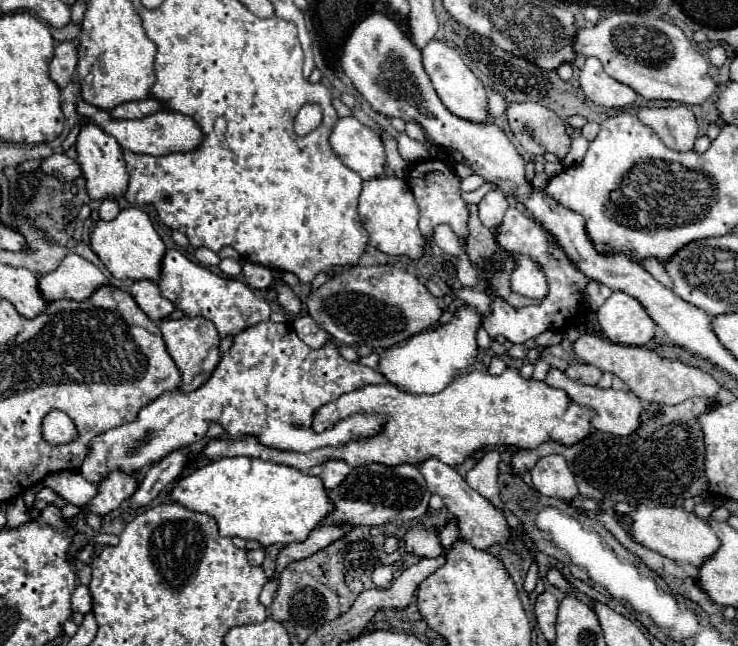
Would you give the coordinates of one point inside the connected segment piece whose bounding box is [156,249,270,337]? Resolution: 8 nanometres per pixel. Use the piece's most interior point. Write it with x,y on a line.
229,304

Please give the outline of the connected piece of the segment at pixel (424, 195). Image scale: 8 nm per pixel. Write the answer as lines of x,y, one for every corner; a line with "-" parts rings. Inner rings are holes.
422,161
422,163
414,165
408,173
408,183
412,183
414,179
422,179
422,183
412,185
412,193
414,193
414,199
420,209
420,223
418,225
420,225
422,235
430,237
432,229
436,225
448,223
458,237
468,237
468,227
466,227
468,209
466,209
466,203
462,201
460,189
458,189
460,177
456,177
444,161

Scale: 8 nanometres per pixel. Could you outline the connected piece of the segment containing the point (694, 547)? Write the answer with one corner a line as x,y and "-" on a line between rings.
618,501
614,503
612,511
618,519
624,519
624,515
634,519
634,525
628,527
628,533
636,543
672,559
678,565
690,564
700,567
702,561
720,547
716,533
694,511
688,513
682,507
674,507
674,505
646,507
644,503
632,503
632,501

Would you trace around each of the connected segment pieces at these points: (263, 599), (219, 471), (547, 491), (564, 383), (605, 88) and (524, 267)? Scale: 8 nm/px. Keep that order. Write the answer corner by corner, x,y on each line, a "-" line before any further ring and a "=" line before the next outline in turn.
268,581
268,583
264,585
264,589
262,589
262,593
260,593
260,603
262,603
262,605
270,607
272,597
274,597
274,593
276,593
276,587
278,587
276,581
=
224,457
208,463
202,469
190,471
186,477
180,477
176,487
172,489
172,499
180,505
186,505
192,511
208,513
218,521
218,529
222,537
242,537
258,541
260,545
290,545
308,539
308,535
324,523
328,511
332,511
332,499
328,499
328,491
320,477
306,475
290,465
280,465
272,461
262,461
254,457
=
560,455
542,457
532,467
530,475
532,475
532,487
546,497
558,497
558,499
568,501
574,495
578,495
574,475
568,469
564,457
560,457
=
552,369
546,379
544,379
548,385
552,387
558,387
558,389
564,389
568,393
568,397
572,401
576,401
578,405
588,405
592,409
596,409
596,417
592,419
592,427
596,431
602,431
602,433
610,433
610,435
632,435
640,429
640,411
644,411
644,405
640,403
638,397
634,397
632,393
628,391
616,391
616,389
600,389
600,387
590,387
590,385
580,385
572,379
568,379
562,371
558,369
=
588,57
580,71
580,87
592,103
602,107
626,107
636,101
638,93
624,83
618,83
602,69
602,63
594,57
=
514,255
514,261
518,263
518,269
512,273
512,289
524,297
542,299
548,293
548,287
538,263
522,255

